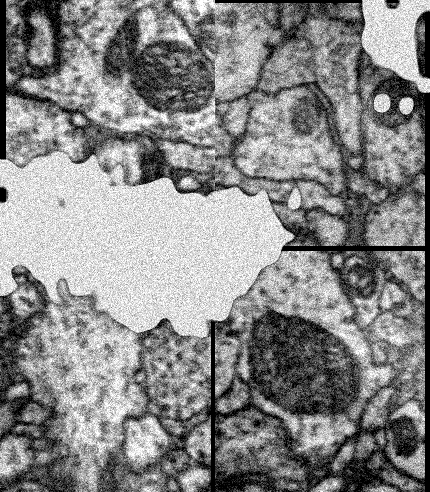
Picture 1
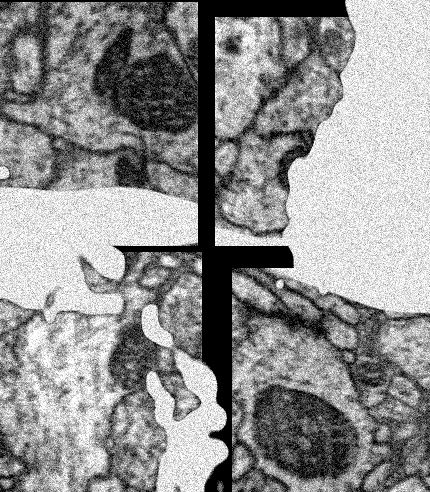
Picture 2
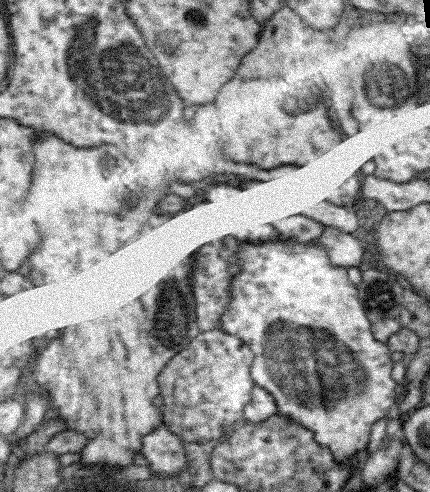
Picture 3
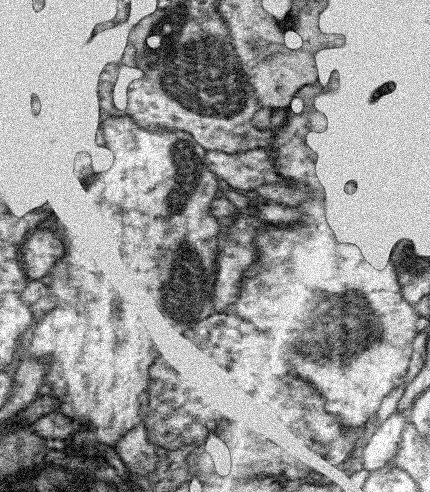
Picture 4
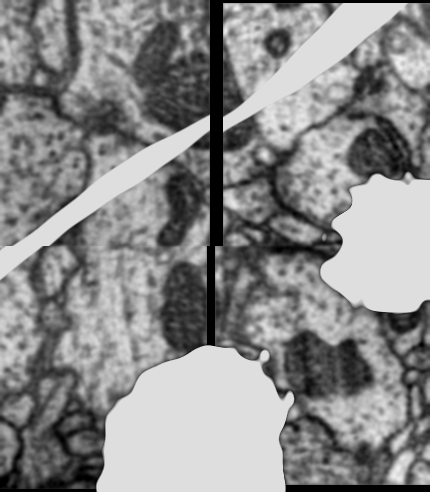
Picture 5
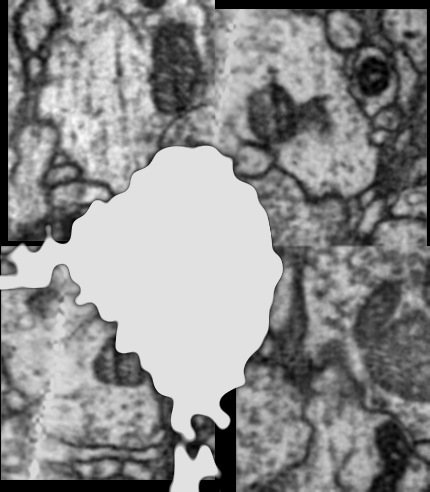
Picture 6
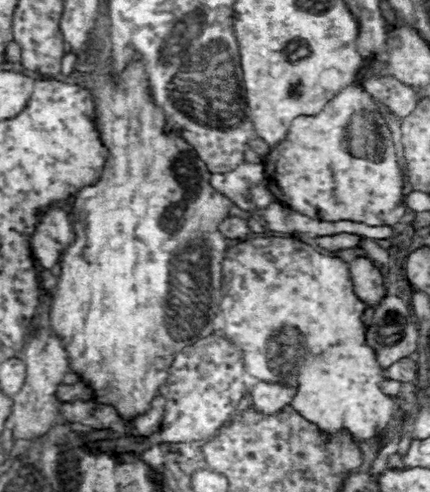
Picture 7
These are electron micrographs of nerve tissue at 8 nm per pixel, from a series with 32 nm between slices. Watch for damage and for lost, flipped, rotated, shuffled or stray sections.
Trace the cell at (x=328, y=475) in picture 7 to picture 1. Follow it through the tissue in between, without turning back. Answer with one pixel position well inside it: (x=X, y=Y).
(x=244, y=448)

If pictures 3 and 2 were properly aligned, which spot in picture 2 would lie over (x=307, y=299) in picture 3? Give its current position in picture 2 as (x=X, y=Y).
(x=302, y=371)

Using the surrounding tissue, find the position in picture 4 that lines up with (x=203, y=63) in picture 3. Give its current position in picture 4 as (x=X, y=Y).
(x=287, y=65)

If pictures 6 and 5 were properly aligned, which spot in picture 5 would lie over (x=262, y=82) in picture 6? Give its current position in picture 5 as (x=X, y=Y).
(x=296, y=327)

